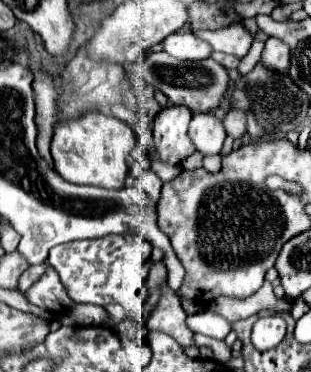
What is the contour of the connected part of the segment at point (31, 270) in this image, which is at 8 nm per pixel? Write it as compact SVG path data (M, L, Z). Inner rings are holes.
M42 263L42 265L30 265L22 275L20 275L20 279L18 279L18 289L20 291L28 291L38 279L40 279L40 275L46 271L46 265Z

